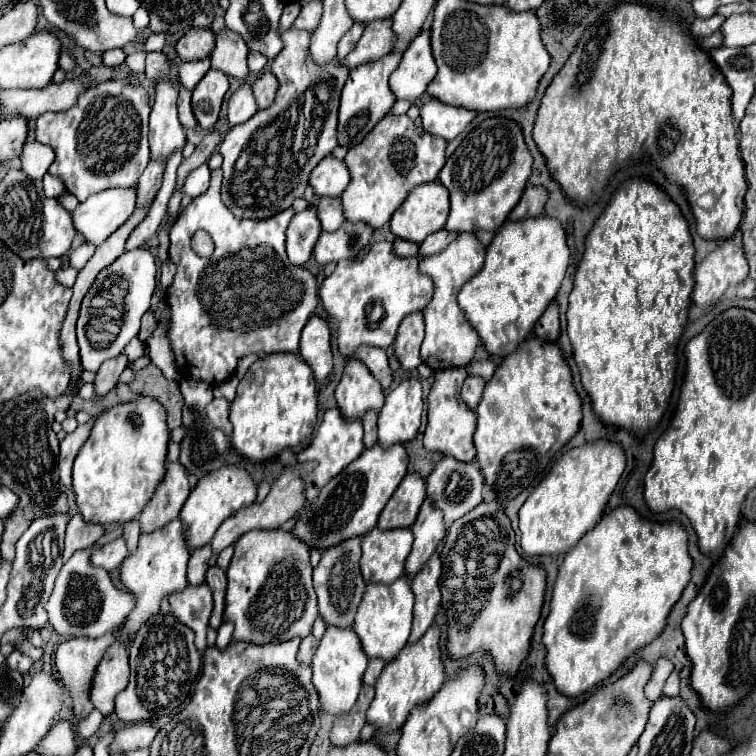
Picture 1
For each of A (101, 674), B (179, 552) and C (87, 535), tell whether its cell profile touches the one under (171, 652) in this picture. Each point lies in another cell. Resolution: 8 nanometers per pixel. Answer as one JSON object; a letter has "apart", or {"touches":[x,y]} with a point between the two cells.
{"A":{"touches":[128,678]},"B":{"touches":[144,623]},"C":"apart"}

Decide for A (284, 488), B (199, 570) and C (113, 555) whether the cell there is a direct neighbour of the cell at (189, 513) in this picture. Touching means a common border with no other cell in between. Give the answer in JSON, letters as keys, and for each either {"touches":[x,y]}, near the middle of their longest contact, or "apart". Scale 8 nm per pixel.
{"A":{"touches":[229,517]},"B":{"touches":[201,546]},"C":"apart"}

